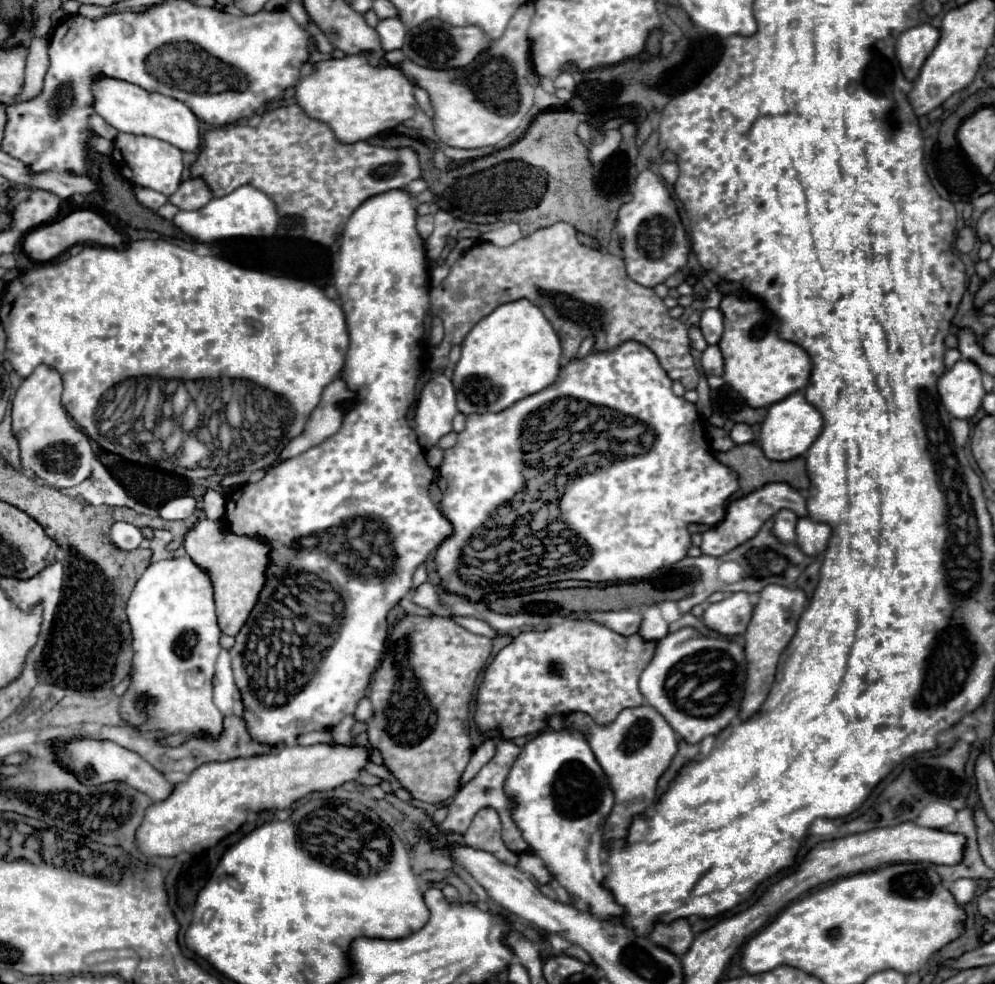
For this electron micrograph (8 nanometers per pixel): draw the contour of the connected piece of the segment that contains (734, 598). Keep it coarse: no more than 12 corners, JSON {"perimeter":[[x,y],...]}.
{"perimeter":[[735,592],[709,604],[703,624],[723,636],[743,634],[751,596]]}

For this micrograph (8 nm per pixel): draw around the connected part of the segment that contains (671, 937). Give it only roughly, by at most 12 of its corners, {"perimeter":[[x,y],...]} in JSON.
{"perimeter":[[689,919],[655,922],[649,938],[685,954],[696,934]]}

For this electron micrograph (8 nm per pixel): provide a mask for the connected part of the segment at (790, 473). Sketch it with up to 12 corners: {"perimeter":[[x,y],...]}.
{"perimeter":[[755,444],[717,452],[739,474],[743,498],[763,484],[809,488],[805,458],[773,462]]}

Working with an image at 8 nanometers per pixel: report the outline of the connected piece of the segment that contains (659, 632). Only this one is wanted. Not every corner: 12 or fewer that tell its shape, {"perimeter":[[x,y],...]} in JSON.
{"perimeter":[[657,606],[643,612],[639,634],[643,638],[665,638],[667,622]]}

